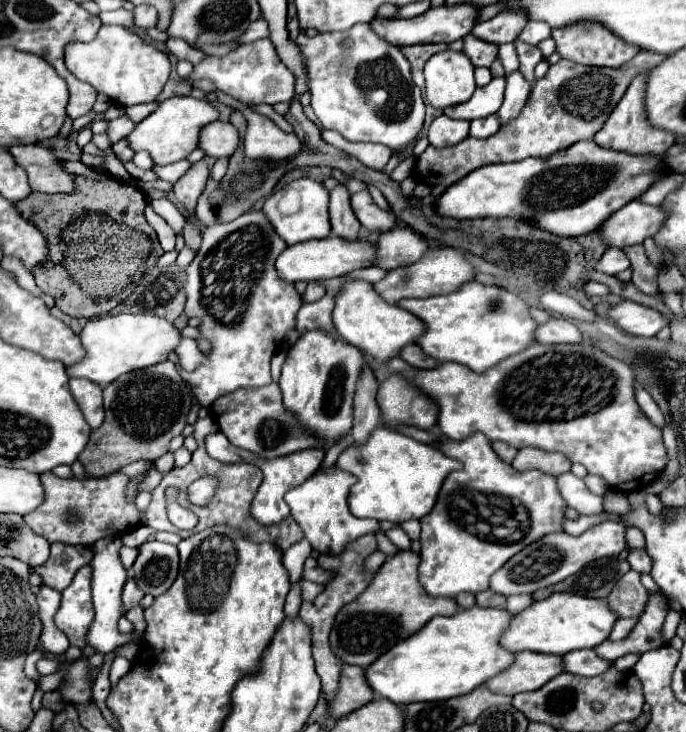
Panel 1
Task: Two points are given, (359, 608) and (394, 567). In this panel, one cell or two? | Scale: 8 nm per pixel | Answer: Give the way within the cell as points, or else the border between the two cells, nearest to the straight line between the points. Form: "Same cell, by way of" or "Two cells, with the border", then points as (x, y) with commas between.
Same cell, by way of (386, 595)

